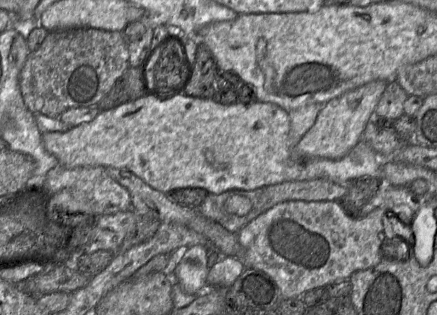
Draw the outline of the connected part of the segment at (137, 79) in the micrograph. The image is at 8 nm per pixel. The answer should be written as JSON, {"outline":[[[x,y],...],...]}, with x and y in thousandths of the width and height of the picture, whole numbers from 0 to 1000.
{"outline":[[[297,210],[263,260],[254,286],[224,324],[227,352],[263,343],[334,302],[327,238]]]}

